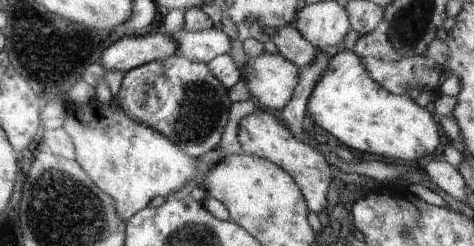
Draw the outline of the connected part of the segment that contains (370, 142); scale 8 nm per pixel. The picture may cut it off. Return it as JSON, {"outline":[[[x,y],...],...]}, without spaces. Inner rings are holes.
{"outline":[[[344,49],[331,57],[327,70],[313,87],[306,104],[307,115],[323,133],[329,133],[347,148],[377,154],[391,160],[420,160],[439,146],[439,126],[433,114],[409,95],[396,95],[369,76],[361,59]]]}

